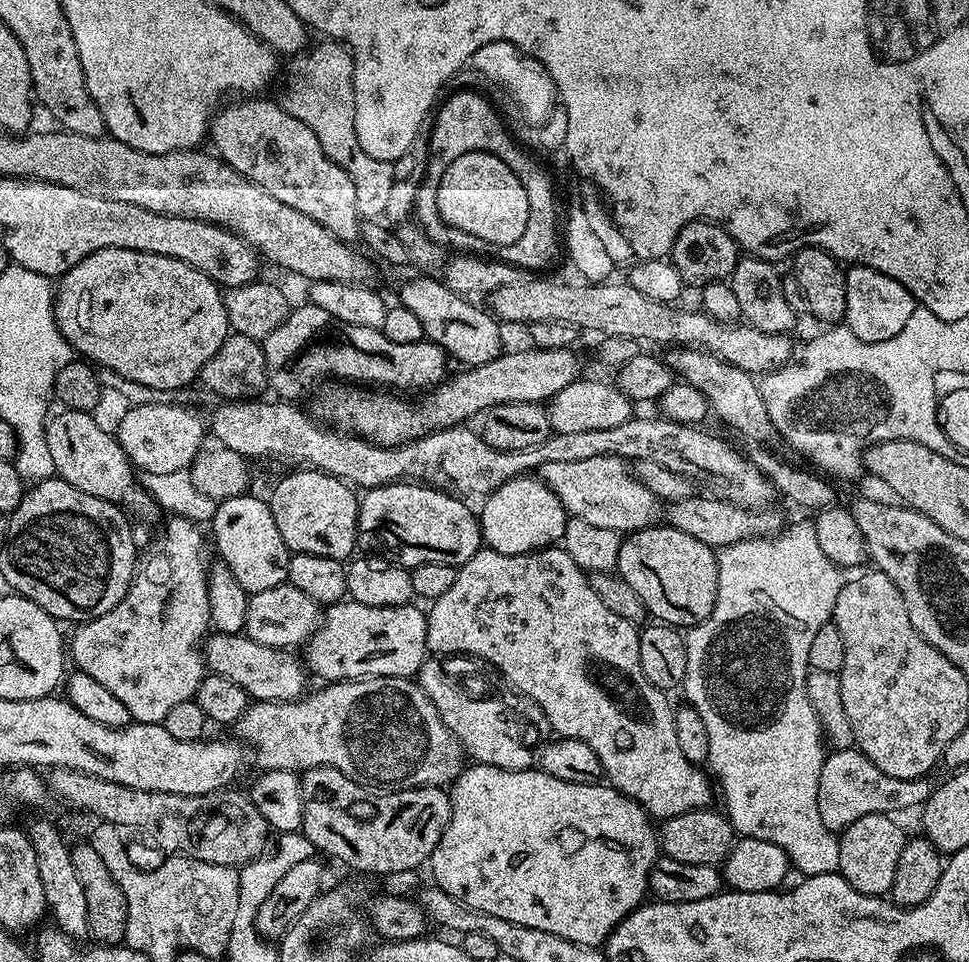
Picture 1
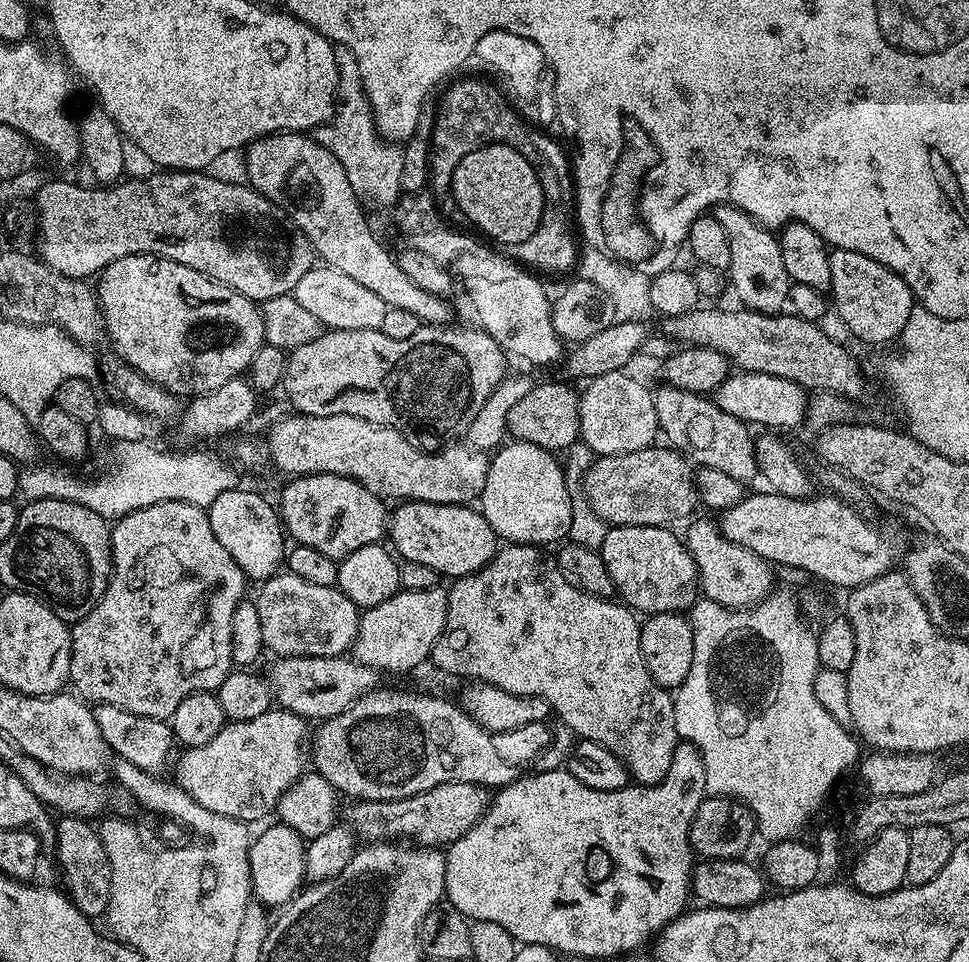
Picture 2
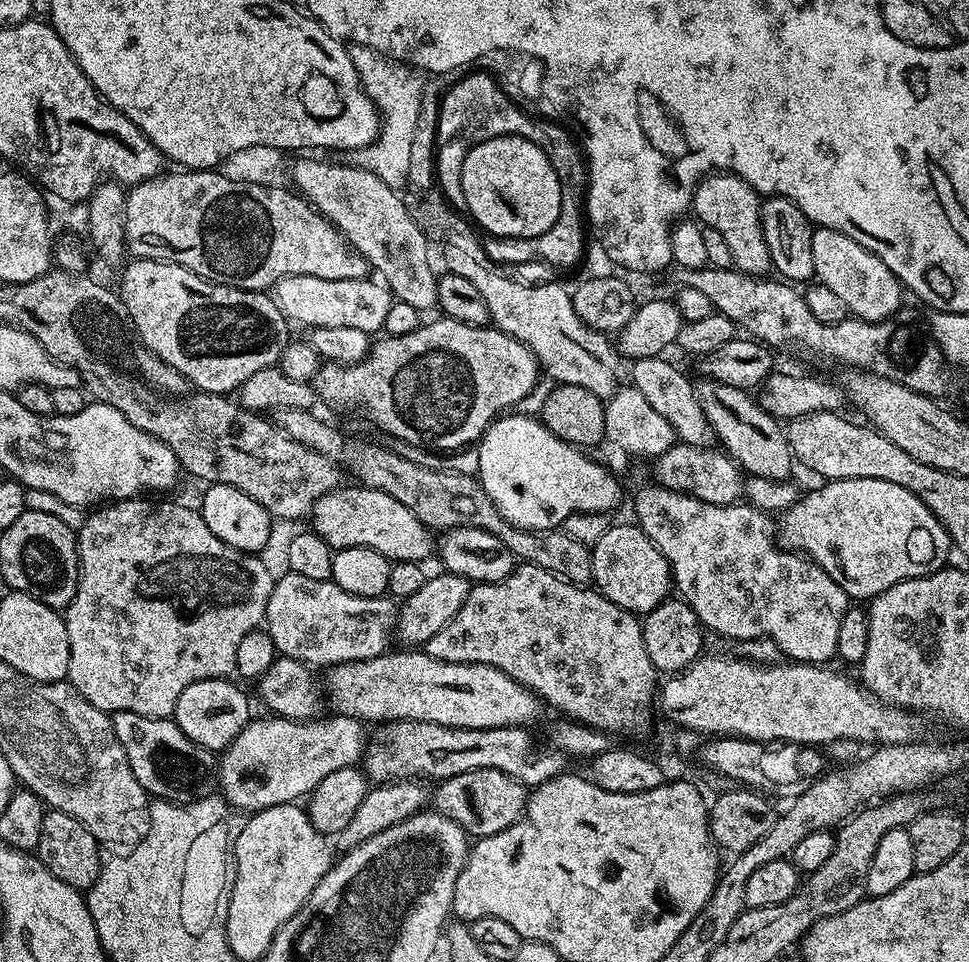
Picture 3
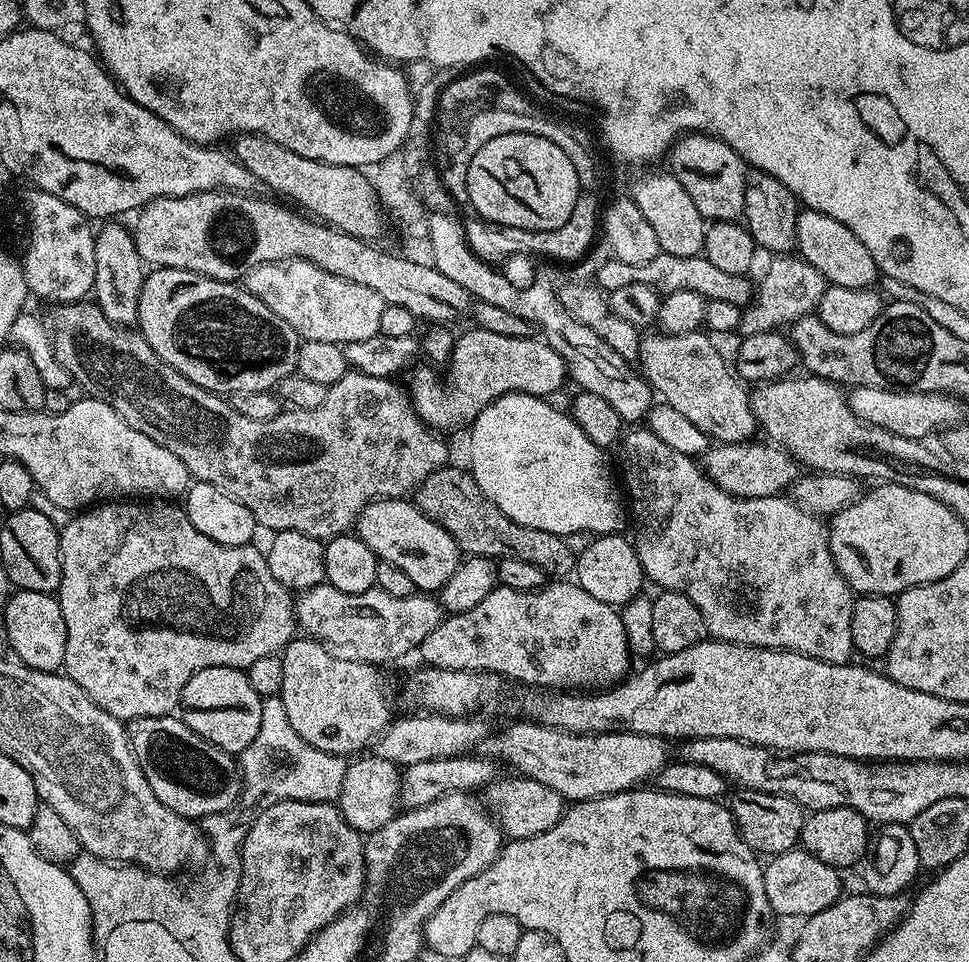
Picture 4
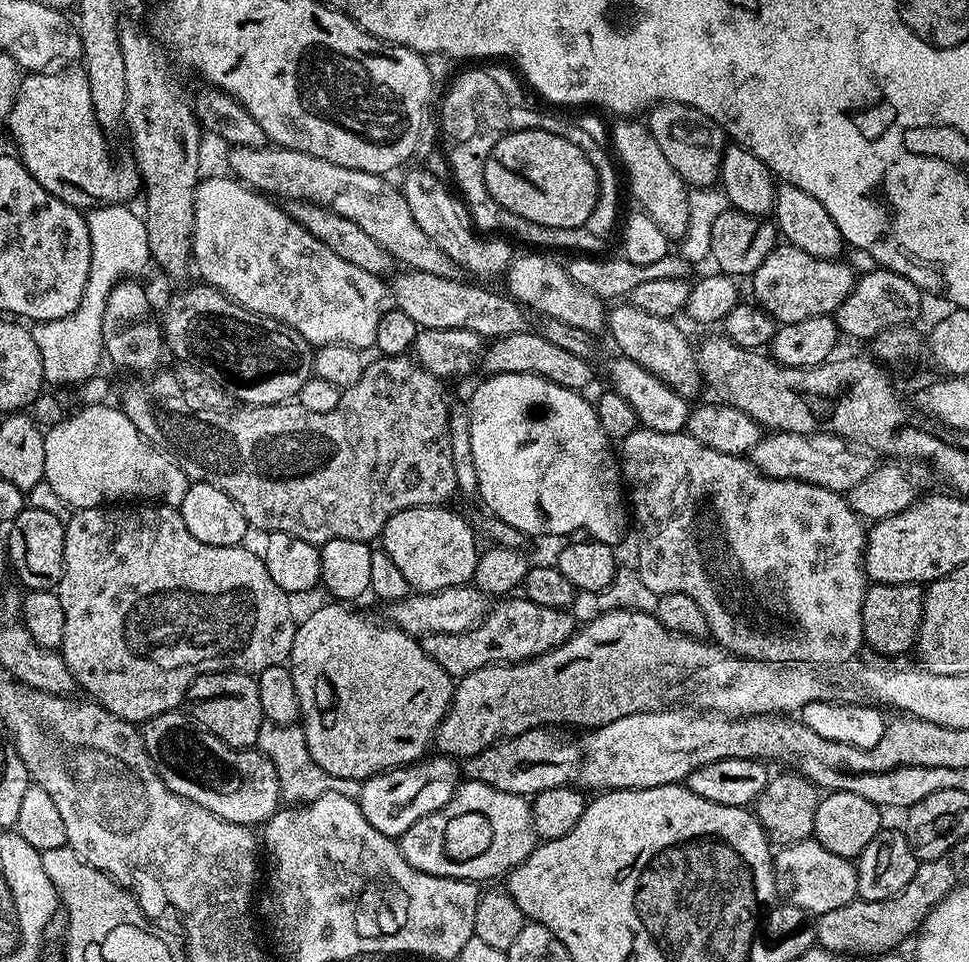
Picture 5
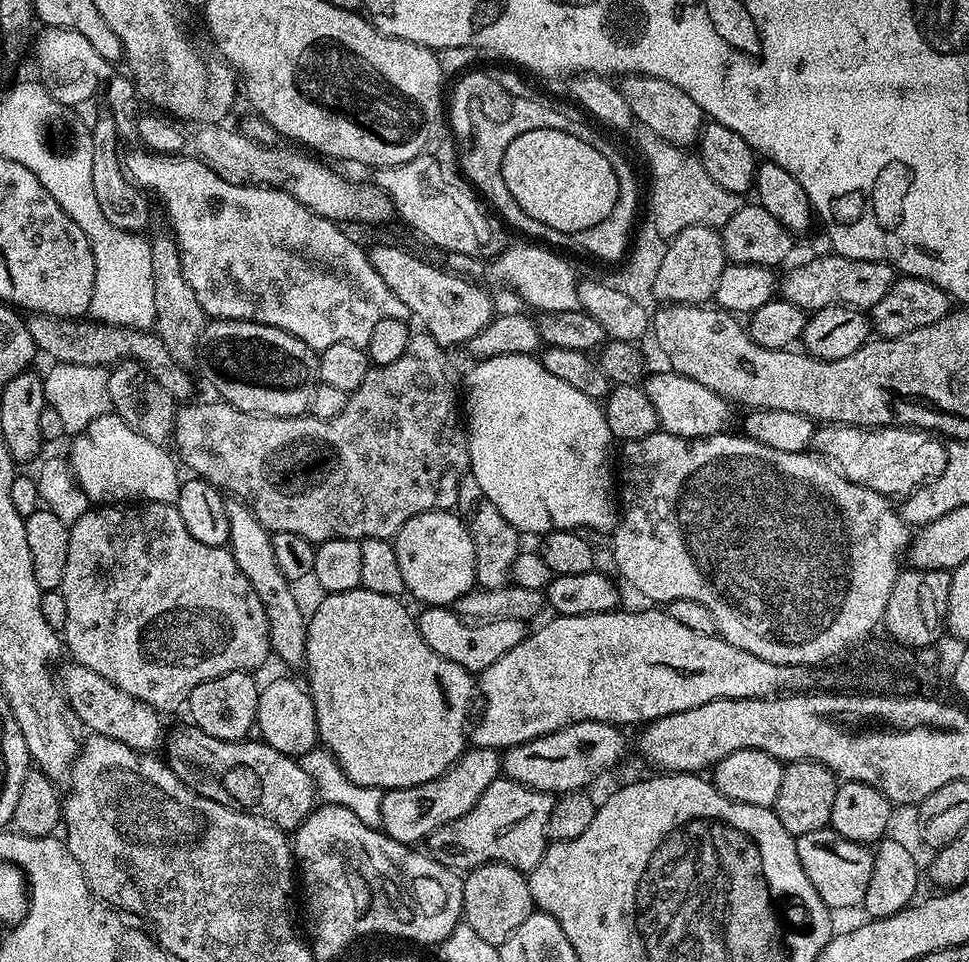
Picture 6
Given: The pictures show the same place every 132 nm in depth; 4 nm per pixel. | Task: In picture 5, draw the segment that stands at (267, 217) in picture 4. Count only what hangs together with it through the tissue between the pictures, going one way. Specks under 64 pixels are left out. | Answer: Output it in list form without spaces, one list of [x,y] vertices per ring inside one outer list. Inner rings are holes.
[[[411,270],[401,272],[396,281],[391,281],[392,299],[395,307],[402,310],[402,314],[410,314],[410,318],[414,318],[417,329],[470,330],[477,332],[488,342],[501,340],[510,334],[529,331],[529,313],[503,291],[491,292],[490,289],[478,285],[481,283],[467,284],[464,278],[451,280]]]

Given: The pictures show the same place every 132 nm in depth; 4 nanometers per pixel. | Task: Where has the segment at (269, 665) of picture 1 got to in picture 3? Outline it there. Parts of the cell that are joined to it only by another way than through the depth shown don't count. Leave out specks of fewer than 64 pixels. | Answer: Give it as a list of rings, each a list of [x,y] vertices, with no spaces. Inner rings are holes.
[[[385,650],[380,656],[366,658],[358,662],[334,664],[322,676],[322,684],[332,695],[332,704],[337,713],[361,722],[391,722],[393,720],[413,720],[430,722],[451,728],[519,728],[532,726],[540,716],[542,701],[535,692],[523,688],[514,678],[502,674],[494,666],[485,664],[455,664],[442,662],[429,656],[424,650]]]

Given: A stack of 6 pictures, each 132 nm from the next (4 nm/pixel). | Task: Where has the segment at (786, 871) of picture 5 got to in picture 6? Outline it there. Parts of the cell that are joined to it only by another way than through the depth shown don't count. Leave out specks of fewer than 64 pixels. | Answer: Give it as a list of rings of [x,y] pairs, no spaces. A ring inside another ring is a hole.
[[[831,826],[802,834],[795,837],[795,841],[802,870],[806,870],[806,878],[810,878],[814,890],[818,890],[822,902],[826,902],[829,909],[863,905],[866,886],[870,886],[873,858],[873,853],[865,845],[842,838],[842,834],[835,832]]]

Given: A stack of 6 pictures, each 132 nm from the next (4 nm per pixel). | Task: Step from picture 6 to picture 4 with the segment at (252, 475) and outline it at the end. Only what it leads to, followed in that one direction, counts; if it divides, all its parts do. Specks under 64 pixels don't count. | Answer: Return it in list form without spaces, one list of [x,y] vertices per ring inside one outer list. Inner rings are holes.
[[[95,302],[61,304],[53,309],[50,335],[54,354],[58,358],[58,362],[62,362],[64,369],[70,373],[73,381],[77,385],[80,383],[88,391],[85,393],[89,397],[106,402],[111,406],[123,420],[130,422],[130,426],[134,426],[134,430],[142,430],[142,434],[146,434],[146,438],[154,438],[154,442],[158,442],[158,446],[166,446],[166,450],[170,450],[170,454],[182,458],[189,477],[195,478],[201,484],[218,486],[218,490],[222,490],[226,494],[230,494],[230,498],[242,502],[242,506],[246,506],[246,510],[250,510],[250,514],[254,514],[256,523],[261,529],[272,528],[273,533],[282,530],[298,530],[298,534],[310,534],[310,538],[318,538],[325,542],[333,540],[336,536],[345,535],[355,525],[361,510],[368,504],[374,503],[375,500],[398,500],[411,497],[416,489],[422,486],[422,482],[426,482],[426,478],[430,478],[430,474],[434,474],[439,468],[443,468],[449,463],[448,444],[440,437],[443,435],[437,429],[429,428],[421,420],[416,409],[412,407],[411,396],[401,385],[399,388],[396,382],[387,376],[371,376],[349,370],[342,378],[338,378],[338,382],[328,385],[328,393],[326,399],[322,401],[322,406],[314,406],[314,410],[302,410],[301,408],[281,410],[274,418],[270,418],[266,422],[257,422],[254,418],[246,418],[246,414],[235,412],[223,395],[206,391],[202,386],[190,382],[177,368],[171,368],[165,360],[158,358],[158,354],[145,342],[139,331],[110,322],[110,318],[106,318],[106,314],[102,314],[102,310]]]

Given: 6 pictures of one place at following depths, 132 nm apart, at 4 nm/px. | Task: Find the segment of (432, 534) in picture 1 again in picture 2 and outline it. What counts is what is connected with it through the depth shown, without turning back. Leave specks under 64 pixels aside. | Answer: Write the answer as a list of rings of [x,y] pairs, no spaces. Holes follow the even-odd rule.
[[[406,500],[397,503],[395,507],[396,509],[391,509],[390,512],[386,536],[389,541],[392,539],[391,547],[404,560],[426,562],[426,566],[434,566],[434,570],[440,573],[441,577],[455,578],[472,575],[478,569],[486,567],[496,557],[497,534],[490,526],[490,522],[486,522],[483,512],[475,507],[462,504],[431,504],[421,500]]]

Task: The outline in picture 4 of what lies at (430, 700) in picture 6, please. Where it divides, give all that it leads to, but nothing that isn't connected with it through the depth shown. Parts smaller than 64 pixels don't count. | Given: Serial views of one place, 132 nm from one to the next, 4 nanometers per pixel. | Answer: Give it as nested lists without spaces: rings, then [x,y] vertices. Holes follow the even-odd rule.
[[[293,638],[280,656],[282,686],[279,698],[300,738],[330,755],[352,758],[363,753],[367,749],[364,747],[379,737],[394,713],[384,689],[384,676],[380,673],[383,671],[375,664],[363,664],[355,658],[343,660],[340,656],[343,655],[319,640]]]

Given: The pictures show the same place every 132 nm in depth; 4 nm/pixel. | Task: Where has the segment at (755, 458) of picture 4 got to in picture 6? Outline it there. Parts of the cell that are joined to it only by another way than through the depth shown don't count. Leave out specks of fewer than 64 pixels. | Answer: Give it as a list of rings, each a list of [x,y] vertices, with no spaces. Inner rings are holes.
[[[824,424],[817,427],[812,448],[839,468],[850,482],[889,498],[906,497],[927,480],[940,476],[948,461],[948,444],[937,433],[926,428],[905,428],[899,424],[888,424],[884,428]]]

